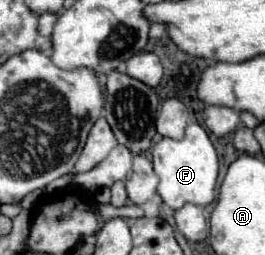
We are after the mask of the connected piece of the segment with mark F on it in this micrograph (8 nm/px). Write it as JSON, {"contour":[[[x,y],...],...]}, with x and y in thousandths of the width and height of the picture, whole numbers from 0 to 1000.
{"contour":[[[721,482],[698,514],[691,545],[615,537],[570,576],[570,647],[600,694],[592,757],[615,796],[645,820],[675,820],[698,796],[728,804],[789,804],[811,780],[811,718],[826,686],[826,624],[819,592],[789,545],[789,522],[751,490]]]}

